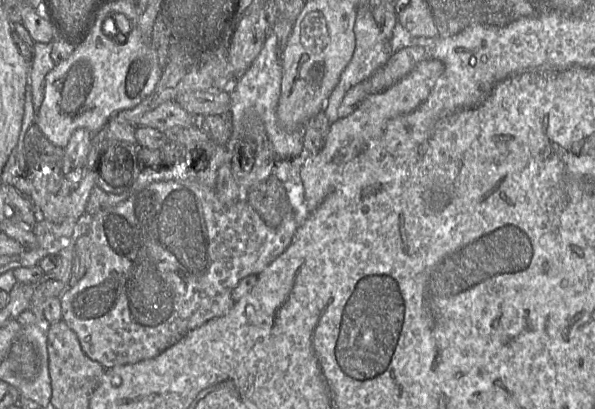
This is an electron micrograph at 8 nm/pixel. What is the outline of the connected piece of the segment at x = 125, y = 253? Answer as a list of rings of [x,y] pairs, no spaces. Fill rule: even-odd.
[[[195,180],[158,181],[134,192],[130,197],[112,207],[101,208],[92,216],[88,230],[91,241],[91,256],[89,267],[83,278],[73,287],[67,288],[60,296],[62,320],[77,335],[85,354],[99,362],[106,370],[117,366],[136,364],[152,359],[178,343],[187,334],[208,321],[226,315],[235,305],[232,291],[240,280],[248,275],[260,274],[292,243],[297,231],[295,217],[289,212],[280,226],[268,226],[246,199],[236,202],[222,202],[214,188],[210,188]]]

